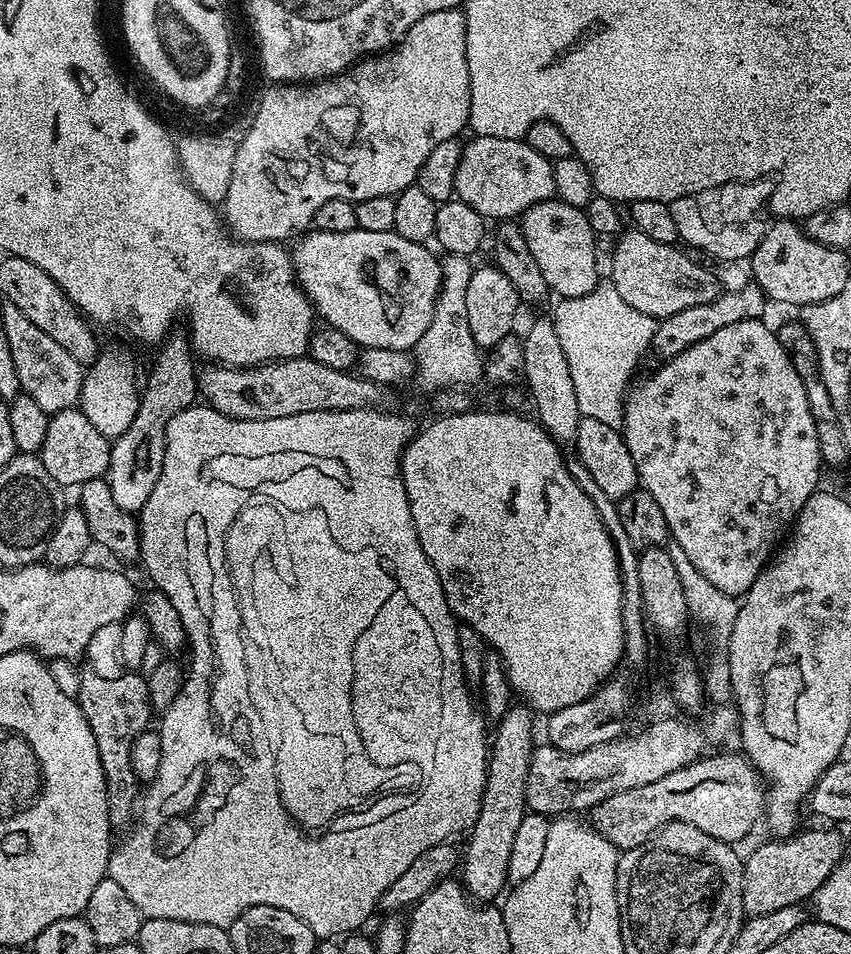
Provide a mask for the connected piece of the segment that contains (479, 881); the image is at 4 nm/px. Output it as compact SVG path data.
M509 707L508 713L495 725L496 737L491 737L490 751L486 756L486 786L484 787L484 797L482 806L478 810L478 818L470 830L467 837L468 845L462 848L462 883L465 892L477 902L495 901L495 896L499 894L508 884L506 866L510 866L510 849L514 843L514 834L518 830L518 822L526 814L526 797L528 794L528 767L532 761L532 750L534 739L532 740L532 719L533 713L527 707Z

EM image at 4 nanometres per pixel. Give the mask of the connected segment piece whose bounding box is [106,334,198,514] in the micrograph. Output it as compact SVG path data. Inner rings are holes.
M169 335L159 345L160 353L148 372L148 381L142 384L140 405L134 422L130 422L126 434L111 441L112 453L106 479L110 494L114 494L114 502L123 512L136 514L142 506L146 506L146 498L150 498L150 490L154 490L158 474L162 474L166 425L170 418L174 418L174 414L193 407L198 400L198 368L192 365L194 349L187 335L176 335Z

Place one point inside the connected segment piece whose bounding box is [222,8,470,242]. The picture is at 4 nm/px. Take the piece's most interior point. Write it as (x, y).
(364, 133)

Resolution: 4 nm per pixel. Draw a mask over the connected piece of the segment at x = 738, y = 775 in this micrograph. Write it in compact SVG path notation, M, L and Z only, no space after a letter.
M723 752L701 756L682 770L674 770L674 774L658 778L658 782L650 782L647 786L634 786L634 790L622 790L622 794L613 794L612 797L606 798L606 802L590 810L592 827L617 850L642 846L658 829L675 822L689 824L702 830L702 834L710 834L710 838L718 838L725 844L735 845L736 840L742 839L759 820L761 823L766 812L766 784L747 756Z

